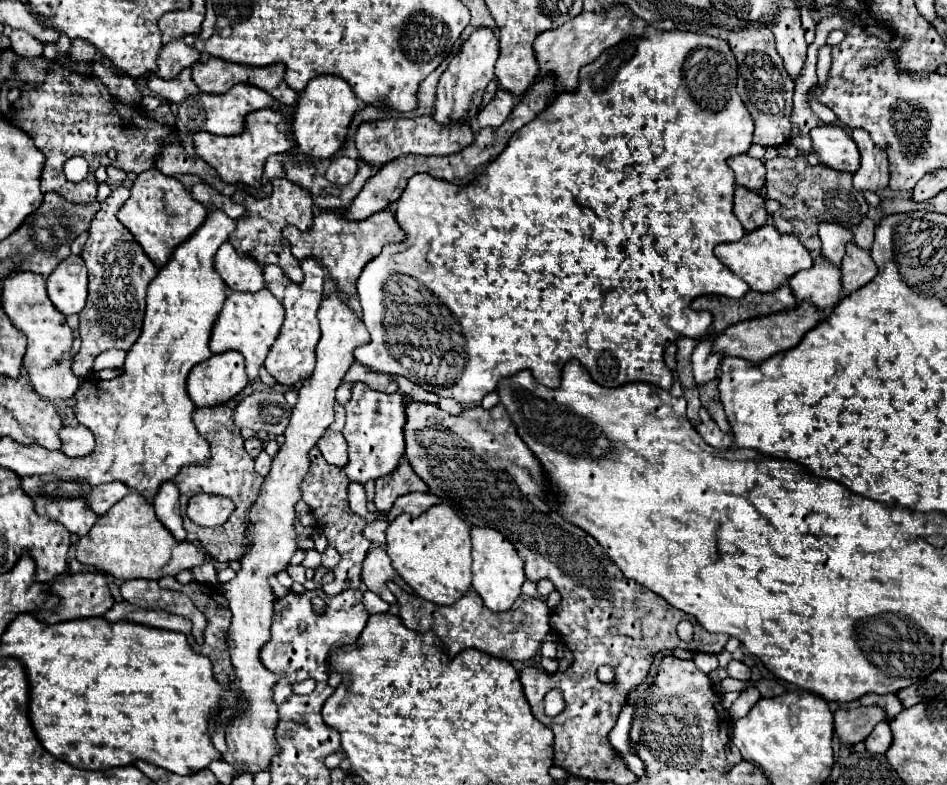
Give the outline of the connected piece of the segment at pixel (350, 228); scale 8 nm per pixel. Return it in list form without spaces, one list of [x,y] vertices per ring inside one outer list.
[[[330,209],[330,211],[322,211],[320,215],[314,217],[314,225],[310,231],[300,231],[294,225],[286,225],[282,229],[282,235],[290,241],[292,253],[296,259],[304,259],[304,257],[318,259],[330,271],[332,279],[336,279],[342,293],[346,297],[350,297],[352,293],[356,293],[356,281],[358,281],[364,265],[382,251],[384,243],[404,241],[406,233],[398,225],[398,221],[390,209],[380,211],[364,221],[348,221],[342,213]]]

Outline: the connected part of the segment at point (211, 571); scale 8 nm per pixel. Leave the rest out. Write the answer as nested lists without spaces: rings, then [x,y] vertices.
[[[202,565],[202,567],[194,567],[194,581],[204,583],[204,585],[218,585],[216,579],[216,567],[214,565]]]

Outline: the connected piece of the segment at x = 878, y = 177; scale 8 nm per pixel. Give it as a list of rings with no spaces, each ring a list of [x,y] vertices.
[[[852,129],[852,139],[856,141],[860,151],[860,169],[854,173],[854,187],[858,191],[872,193],[886,189],[890,181],[890,171],[884,151],[876,147],[872,137],[864,129]]]

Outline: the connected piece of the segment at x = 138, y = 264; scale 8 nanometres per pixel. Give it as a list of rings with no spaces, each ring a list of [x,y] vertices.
[[[114,189],[110,197],[100,203],[100,211],[90,221],[90,237],[82,249],[82,259],[90,271],[90,287],[88,303],[80,313],[82,347],[72,363],[72,371],[78,377],[92,373],[92,363],[98,357],[98,353],[106,349],[128,351],[142,333],[146,287],[156,277],[158,267],[150,261],[140,243],[134,239],[134,235],[116,217],[126,197],[128,189]]]

